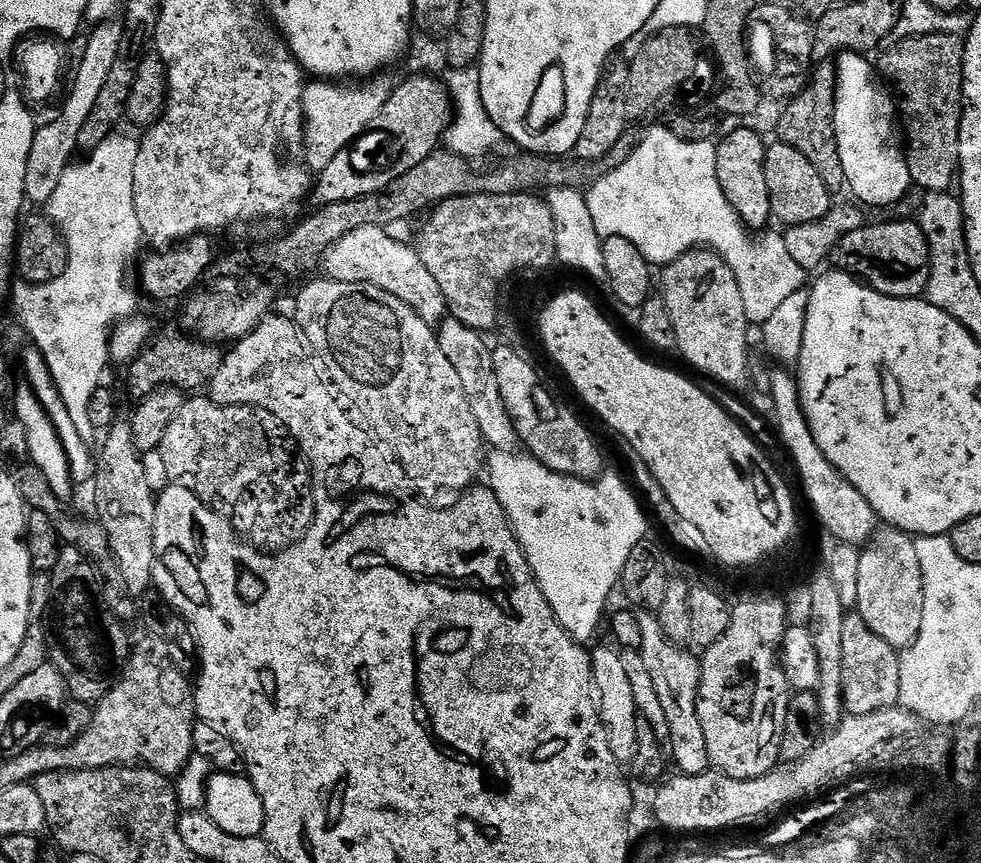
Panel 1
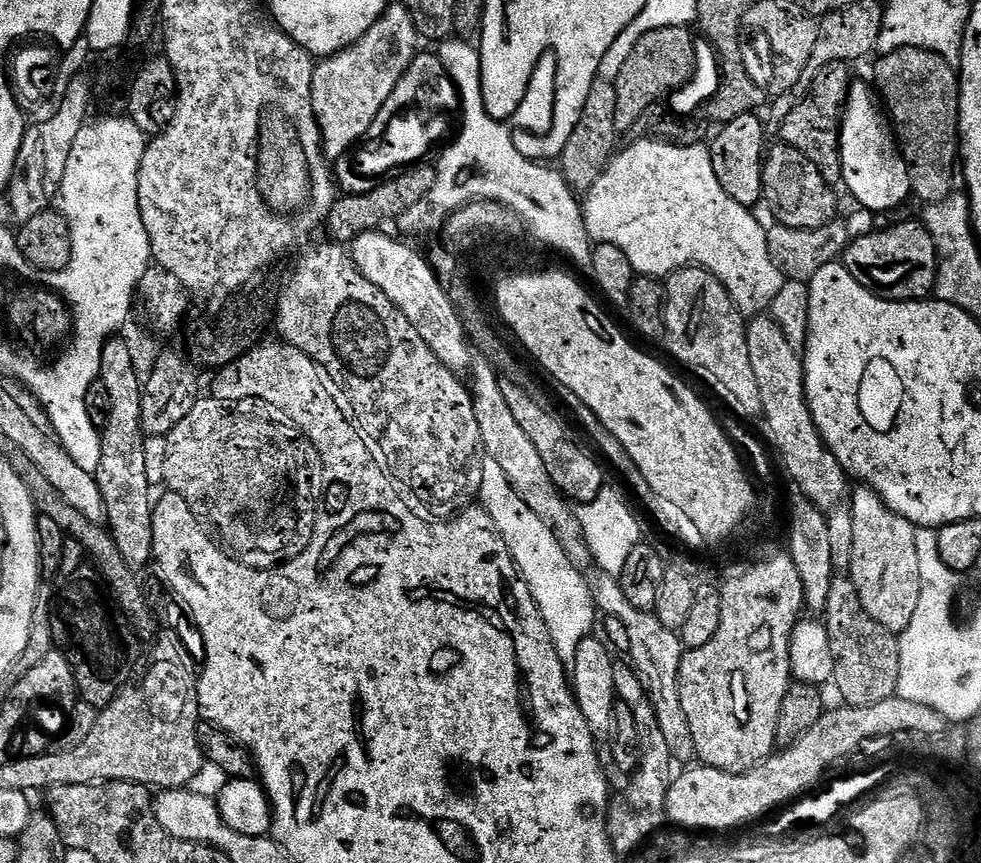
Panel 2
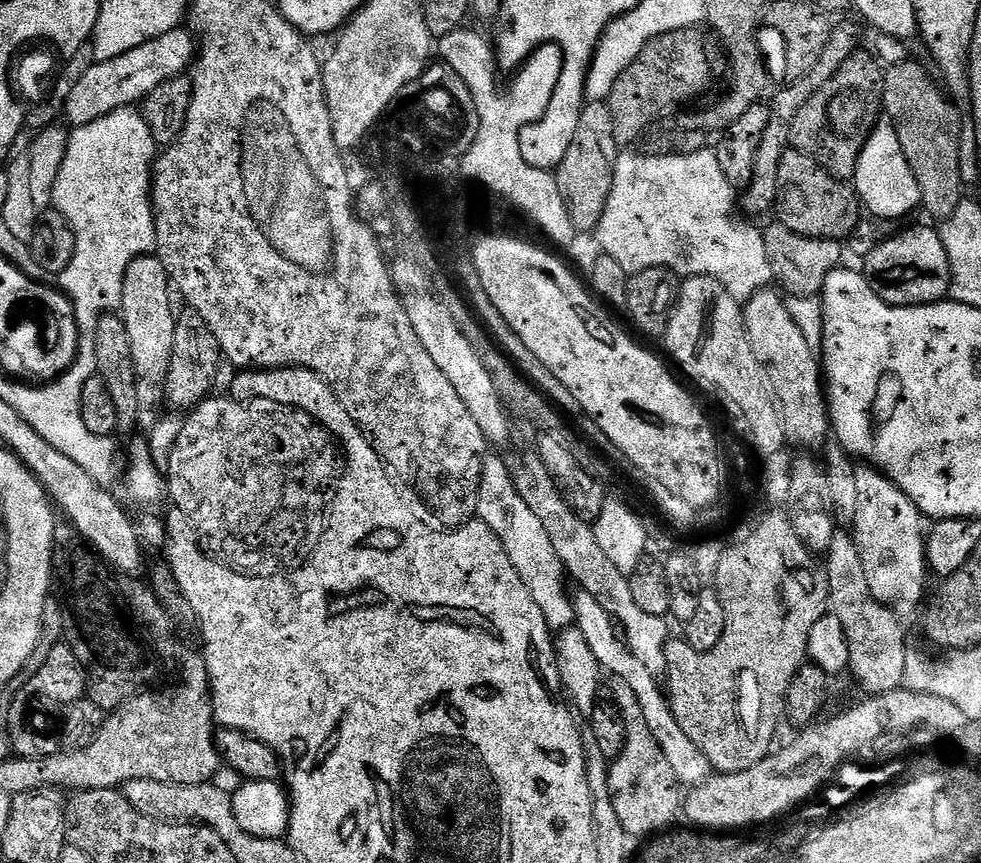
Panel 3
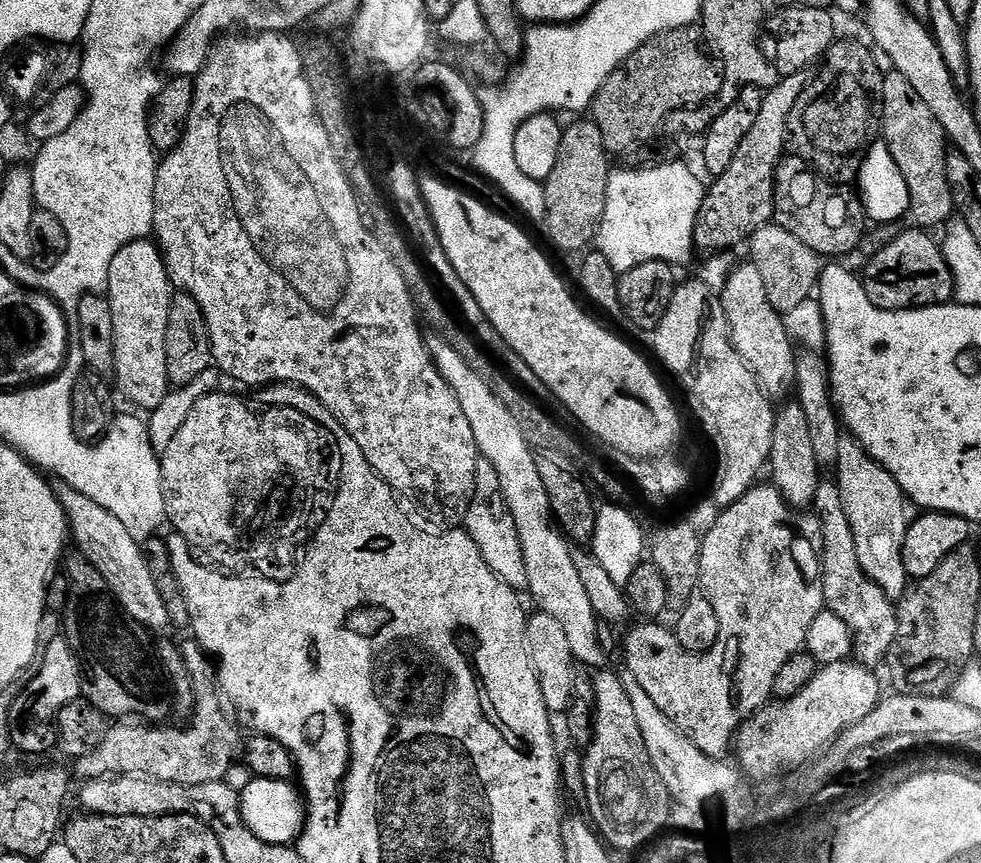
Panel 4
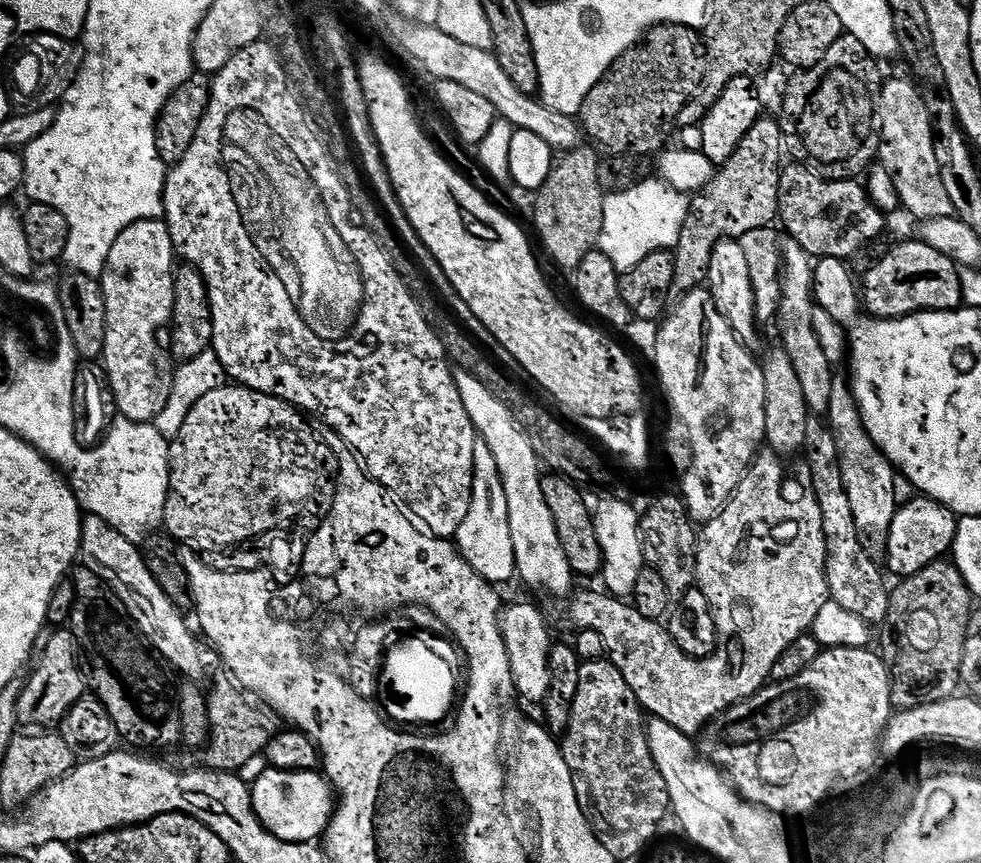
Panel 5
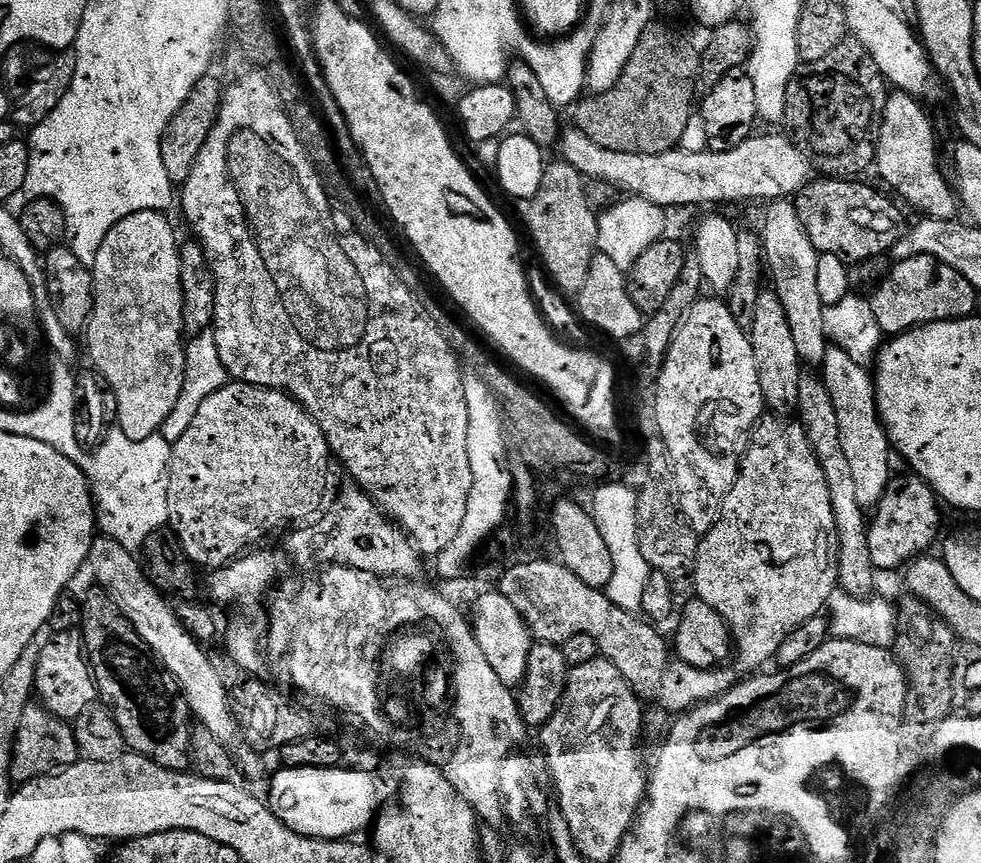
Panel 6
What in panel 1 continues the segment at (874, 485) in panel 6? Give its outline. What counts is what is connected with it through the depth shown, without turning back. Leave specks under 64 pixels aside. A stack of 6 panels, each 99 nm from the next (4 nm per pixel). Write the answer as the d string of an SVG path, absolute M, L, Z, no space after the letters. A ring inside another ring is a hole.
M881 527L863 545L858 569L858 598L855 611L882 638L897 650L911 647L921 629L923 582L913 537L896 528Z

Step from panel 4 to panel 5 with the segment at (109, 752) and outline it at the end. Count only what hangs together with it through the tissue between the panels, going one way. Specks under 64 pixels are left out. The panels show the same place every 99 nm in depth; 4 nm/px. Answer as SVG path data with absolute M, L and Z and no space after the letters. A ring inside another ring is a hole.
M231 679L228 680L218 681L212 692L210 688L207 693L212 733L208 735L208 743L202 752L203 767L213 772L236 774L241 771L239 768L246 767L268 747L274 735L274 727L272 728L273 717L263 707L255 708L251 704L253 701Z

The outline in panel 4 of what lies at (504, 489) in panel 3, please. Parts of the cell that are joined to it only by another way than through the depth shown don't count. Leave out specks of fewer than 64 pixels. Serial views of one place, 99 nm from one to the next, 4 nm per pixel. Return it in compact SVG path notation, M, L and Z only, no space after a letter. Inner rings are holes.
M481 458L476 467L476 489L472 495L472 505L468 507L468 533L474 538L474 542L480 550L482 556L486 558L486 562L490 566L490 570L494 570L494 574L499 580L504 580L512 588L524 590L528 588L528 567L524 561L524 548L520 545L520 535L516 529L516 522L508 509L506 498L502 494L502 486L498 482L498 474L494 470L494 466L489 460Z

